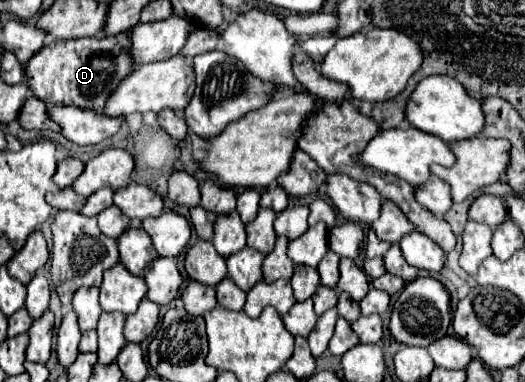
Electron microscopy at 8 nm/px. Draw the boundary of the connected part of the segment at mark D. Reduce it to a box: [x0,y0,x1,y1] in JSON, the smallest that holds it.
[25,32,133,112]

